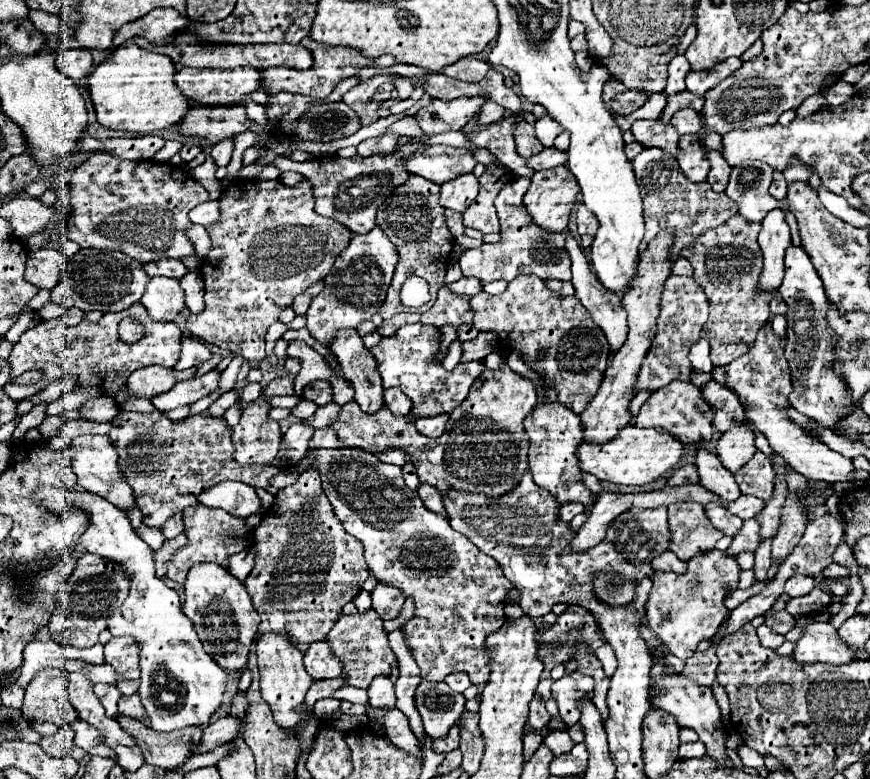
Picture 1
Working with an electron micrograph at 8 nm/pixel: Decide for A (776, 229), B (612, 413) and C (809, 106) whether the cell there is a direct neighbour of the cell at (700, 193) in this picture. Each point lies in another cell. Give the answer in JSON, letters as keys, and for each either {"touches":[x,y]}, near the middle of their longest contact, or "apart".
{"A":"apart","B":{"touches":[670,246]},"C":"apart"}

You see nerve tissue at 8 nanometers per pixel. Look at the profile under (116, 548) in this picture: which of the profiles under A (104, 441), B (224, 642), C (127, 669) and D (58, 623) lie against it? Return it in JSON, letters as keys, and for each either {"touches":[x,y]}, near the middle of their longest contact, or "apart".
{"A":{"touches":[102,497]},"B":{"touches":[200,640]},"C":{"touches":[138,650]},"D":{"touches":[123,572]}}

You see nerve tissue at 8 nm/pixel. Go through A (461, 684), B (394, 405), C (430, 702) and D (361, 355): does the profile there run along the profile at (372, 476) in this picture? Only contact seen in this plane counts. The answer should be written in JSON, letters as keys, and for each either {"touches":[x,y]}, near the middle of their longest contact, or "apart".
{"A":{"touches":[459,671]},"B":"apart","C":{"touches":[433,680]},"D":"apart"}

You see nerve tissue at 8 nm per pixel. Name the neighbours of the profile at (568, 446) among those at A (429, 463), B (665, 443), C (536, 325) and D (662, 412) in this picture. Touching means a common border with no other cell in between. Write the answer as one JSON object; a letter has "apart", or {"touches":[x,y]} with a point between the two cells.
{"A":{"touches":[527,436]},"B":{"touches":[578,457]},"C":{"touches":[564,405]},"D":"apart"}

